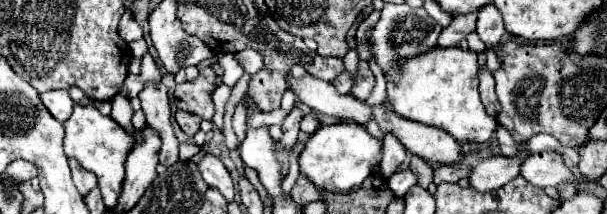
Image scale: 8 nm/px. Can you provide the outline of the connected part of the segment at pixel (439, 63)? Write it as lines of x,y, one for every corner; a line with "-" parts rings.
458,45
446,49
438,47
436,51
428,51
424,55
416,55
416,59
406,59
404,63
400,63
400,83
392,83
388,79
388,101
398,115
444,129
452,133
458,143
486,143
498,127
496,119
486,115
486,109
478,95
478,55
474,51
464,51

